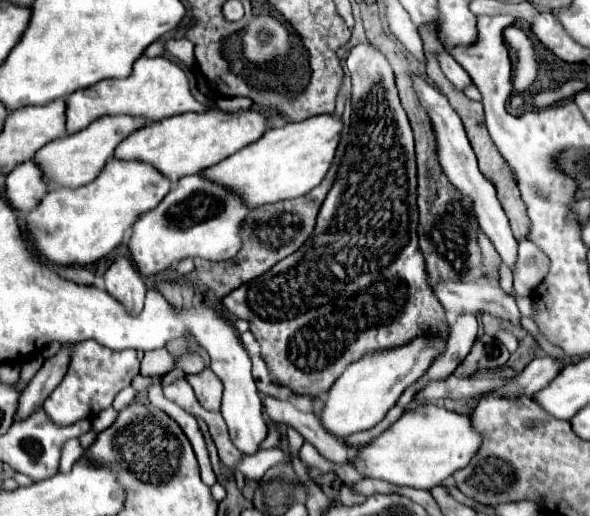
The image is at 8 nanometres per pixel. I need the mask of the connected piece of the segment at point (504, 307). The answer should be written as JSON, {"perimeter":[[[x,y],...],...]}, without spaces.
{"perimeter":[[[437,282],[433,284],[433,290],[450,325],[462,314],[489,312],[491,316],[521,328],[521,312],[515,300],[499,286],[491,286],[489,282]]]}

